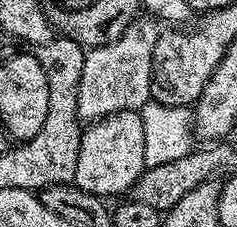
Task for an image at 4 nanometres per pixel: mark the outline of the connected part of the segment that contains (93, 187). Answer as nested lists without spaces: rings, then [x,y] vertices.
[[[126,108],[100,120],[92,120],[84,127],[73,183],[94,196],[112,198],[122,192],[130,193],[146,168],[145,130],[139,112]]]

